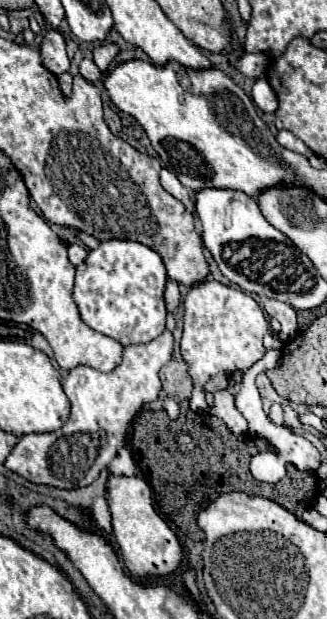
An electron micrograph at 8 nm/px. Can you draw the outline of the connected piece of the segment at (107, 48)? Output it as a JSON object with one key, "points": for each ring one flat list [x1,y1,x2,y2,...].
{"points":[[105,43,105,45,99,45,93,51,93,61,101,69,101,73,105,73,109,69,111,61,115,59,115,55,117,55,117,45,115,43]]}

